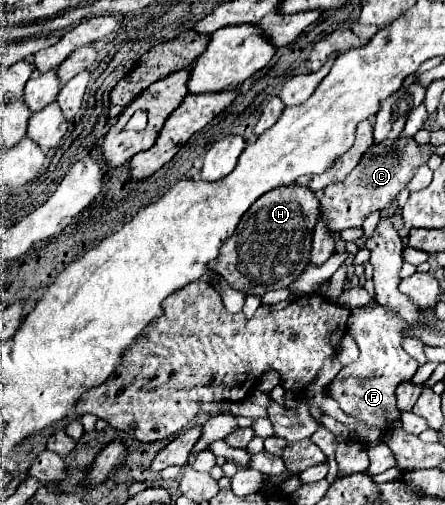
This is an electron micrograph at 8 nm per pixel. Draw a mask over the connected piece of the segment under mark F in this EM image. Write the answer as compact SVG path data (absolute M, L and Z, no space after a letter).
M380 305L352 309L348 317L348 333L354 337L360 357L356 363L344 367L336 375L336 379L330 383L330 395L338 401L344 413L358 413L358 419L370 427L386 429L400 417L394 391L402 381L414 377L418 363L402 349L404 335L400 335L398 317L388 317Z

